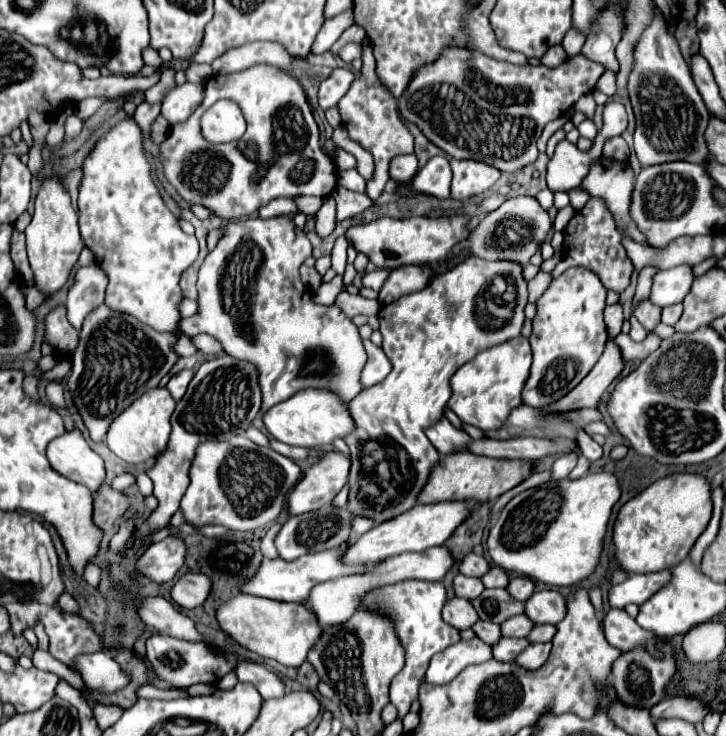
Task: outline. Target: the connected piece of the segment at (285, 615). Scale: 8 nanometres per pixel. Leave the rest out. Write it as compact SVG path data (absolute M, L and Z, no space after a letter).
M243 593L229 599L217 609L217 621L221 629L229 633L241 647L289 667L299 667L307 659L309 649L313 649L323 629L317 621L317 615L303 603L269 601Z

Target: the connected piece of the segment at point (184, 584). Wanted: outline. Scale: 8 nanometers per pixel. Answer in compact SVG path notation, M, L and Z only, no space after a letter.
M185 573L175 587L171 589L171 597L177 605L185 609L195 609L203 605L203 601L209 597L213 583L203 573Z

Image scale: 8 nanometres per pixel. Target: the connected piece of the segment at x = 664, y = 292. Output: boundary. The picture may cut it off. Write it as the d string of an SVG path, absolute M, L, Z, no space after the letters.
M687 265L659 271L653 277L649 301L657 307L681 303L685 299L685 295L689 293L691 283L693 283L693 275L691 275L691 267L687 267Z

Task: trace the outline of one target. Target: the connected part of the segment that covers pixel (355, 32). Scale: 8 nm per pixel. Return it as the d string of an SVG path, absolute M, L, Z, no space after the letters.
M351 25L351 27L349 27L349 29L339 37L339 41L331 47L331 53L337 55L339 49L341 49L345 43L349 43L349 41L357 41L357 43L361 43L363 39L365 39L365 29L359 27L359 25Z

